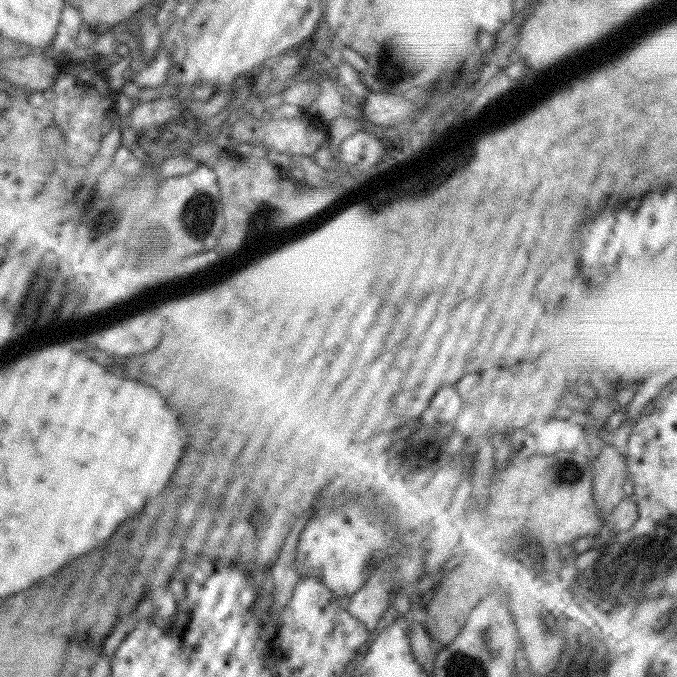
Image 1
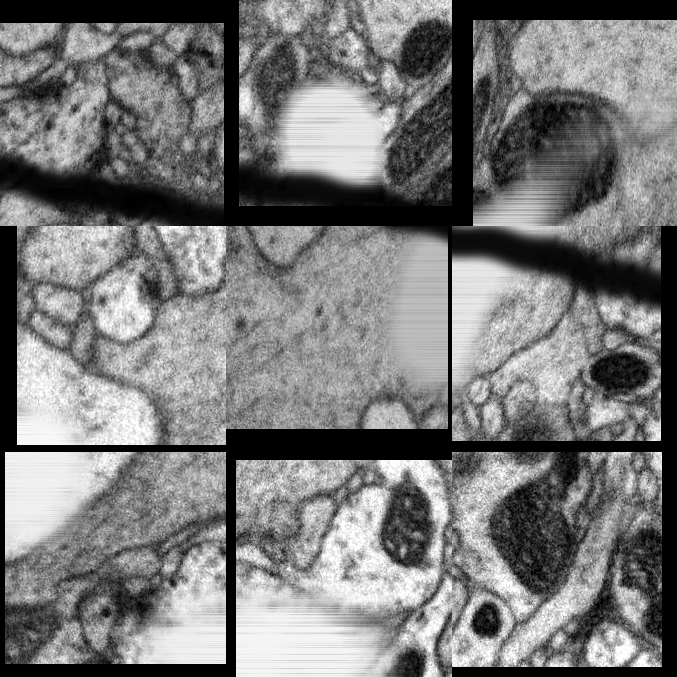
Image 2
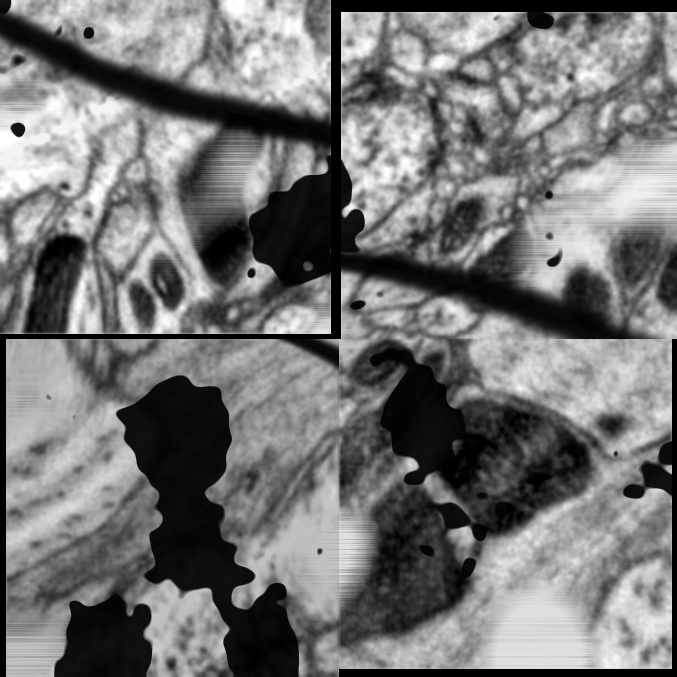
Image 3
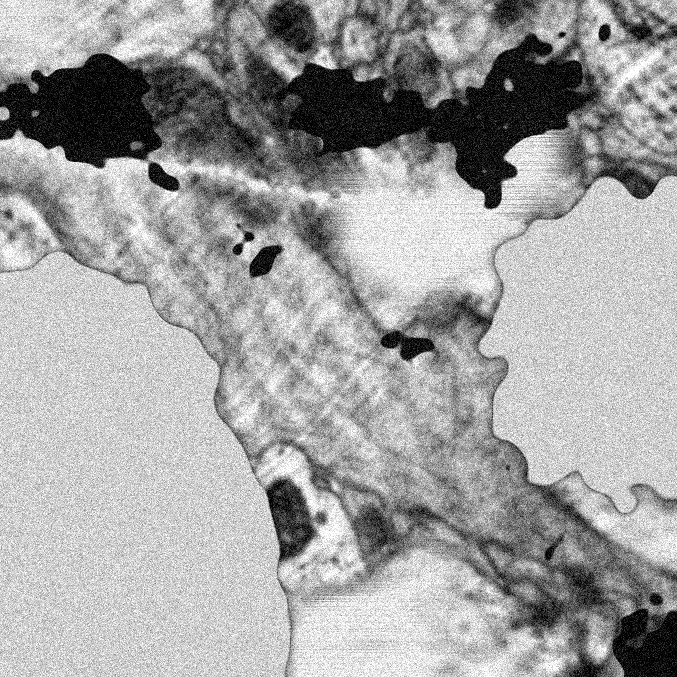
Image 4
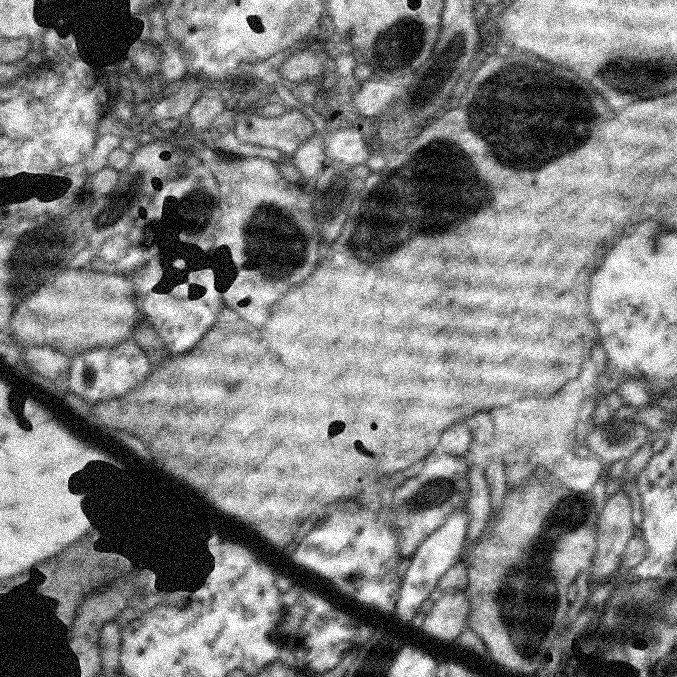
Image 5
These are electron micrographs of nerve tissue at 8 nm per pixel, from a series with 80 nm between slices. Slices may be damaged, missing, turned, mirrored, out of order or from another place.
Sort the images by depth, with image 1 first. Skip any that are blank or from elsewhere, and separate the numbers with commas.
1, 5, 3, 2, 4

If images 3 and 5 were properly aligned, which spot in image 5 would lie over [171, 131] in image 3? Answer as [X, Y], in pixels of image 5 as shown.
[493, 534]

